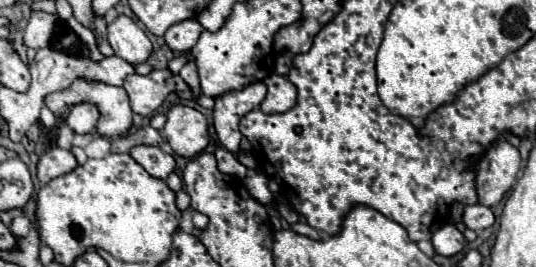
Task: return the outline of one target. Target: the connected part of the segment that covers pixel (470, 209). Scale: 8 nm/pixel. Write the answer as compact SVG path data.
M473 204L473 206L465 206L463 222L471 230L485 230L485 228L493 226L495 214L491 208L487 208L483 204Z

